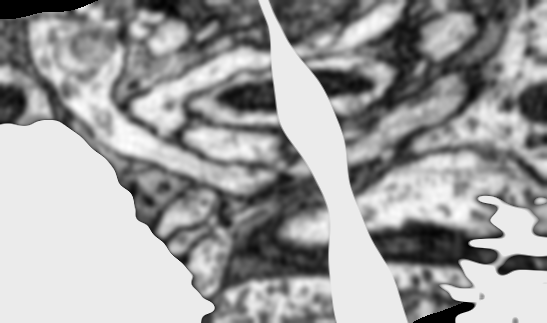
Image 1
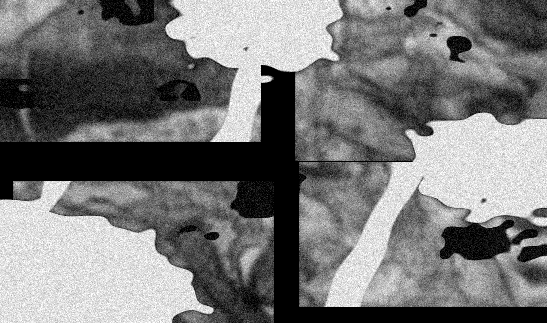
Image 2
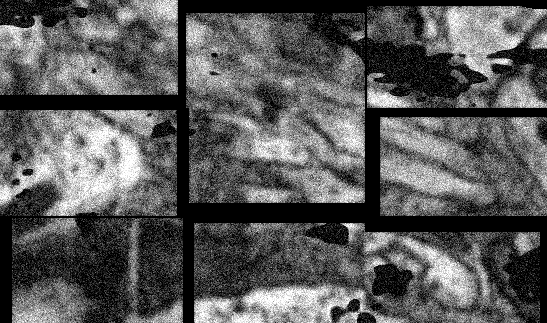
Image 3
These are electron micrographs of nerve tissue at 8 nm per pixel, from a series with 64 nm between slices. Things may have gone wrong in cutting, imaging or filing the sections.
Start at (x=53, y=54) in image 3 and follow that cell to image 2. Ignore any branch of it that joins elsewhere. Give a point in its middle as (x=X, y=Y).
(x=351, y=113)

